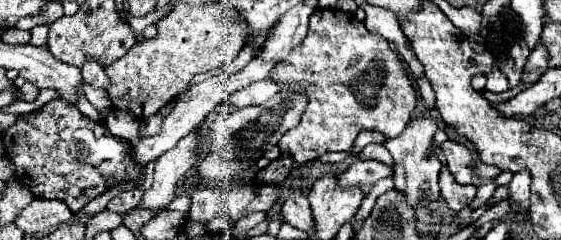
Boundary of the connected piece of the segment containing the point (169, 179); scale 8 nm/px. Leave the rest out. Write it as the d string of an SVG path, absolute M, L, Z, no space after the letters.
M192 132L158 158L154 168L154 184L152 188L144 190L138 208L146 208L154 214L158 214L162 208L168 208L176 196L178 180L186 174L186 170L192 168L198 158L198 142L198 134Z

